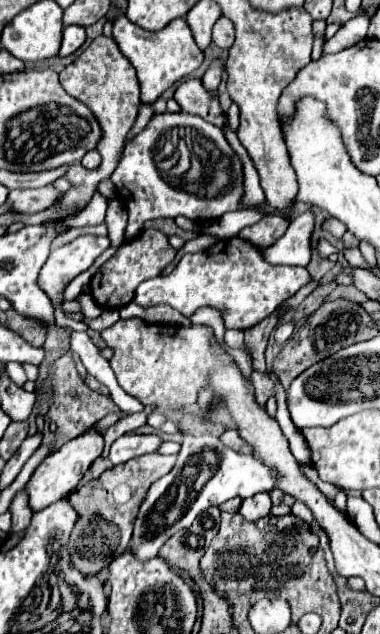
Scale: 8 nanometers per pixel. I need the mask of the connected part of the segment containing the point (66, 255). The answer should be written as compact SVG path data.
M79 236L79 238L75 238L73 242L69 242L69 244L65 244L65 246L57 248L55 252L49 254L45 266L43 266L41 272L39 272L39 280L37 280L37 282L39 282L41 290L43 290L45 294L49 294L49 298L53 300L57 326L63 324L63 326L69 326L69 328L73 328L73 330L77 330L77 332L87 332L87 330L89 330L89 326L84 322L77 324L77 322L65 318L65 312L61 310L61 302L63 302L61 292L63 292L63 288L65 288L77 274L81 274L81 272L85 272L87 268L91 268L91 264L95 262L95 258L101 256L107 248L111 248L111 240L109 240L107 236Z

